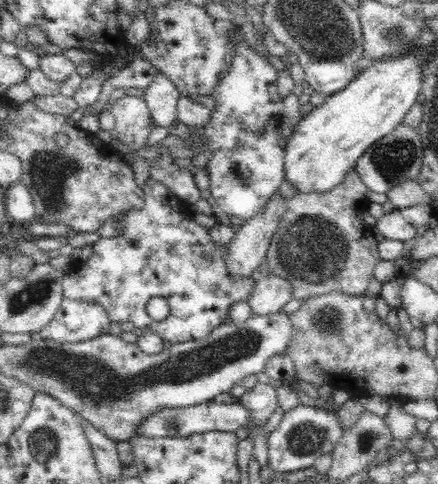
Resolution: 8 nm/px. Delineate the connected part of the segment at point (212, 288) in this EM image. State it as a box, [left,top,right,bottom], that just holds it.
[63,179,255,344]

